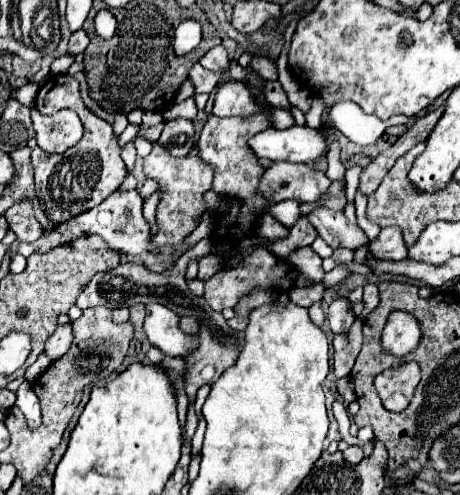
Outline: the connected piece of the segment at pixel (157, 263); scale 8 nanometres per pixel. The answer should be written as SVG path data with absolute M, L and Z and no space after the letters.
M129 190L129 192L113 192L109 198L105 198L99 206L79 214L77 218L71 218L71 222L63 222L59 224L51 234L43 234L37 242L33 244L19 244L17 246L17 252L23 254L25 258L31 256L33 252L47 252L59 244L65 244L65 242L71 242L79 236L87 236L87 234L99 234L109 248L121 252L121 254L127 254L129 258L135 258L139 260L141 264L145 264L149 270L153 272L165 272L169 268L173 268L175 264L175 248L173 246L163 246L161 250L151 250L151 242L153 242L153 234L151 234L151 226L149 222L143 218L143 212L141 212L141 204L143 204L143 198L139 196L139 192L135 190Z

